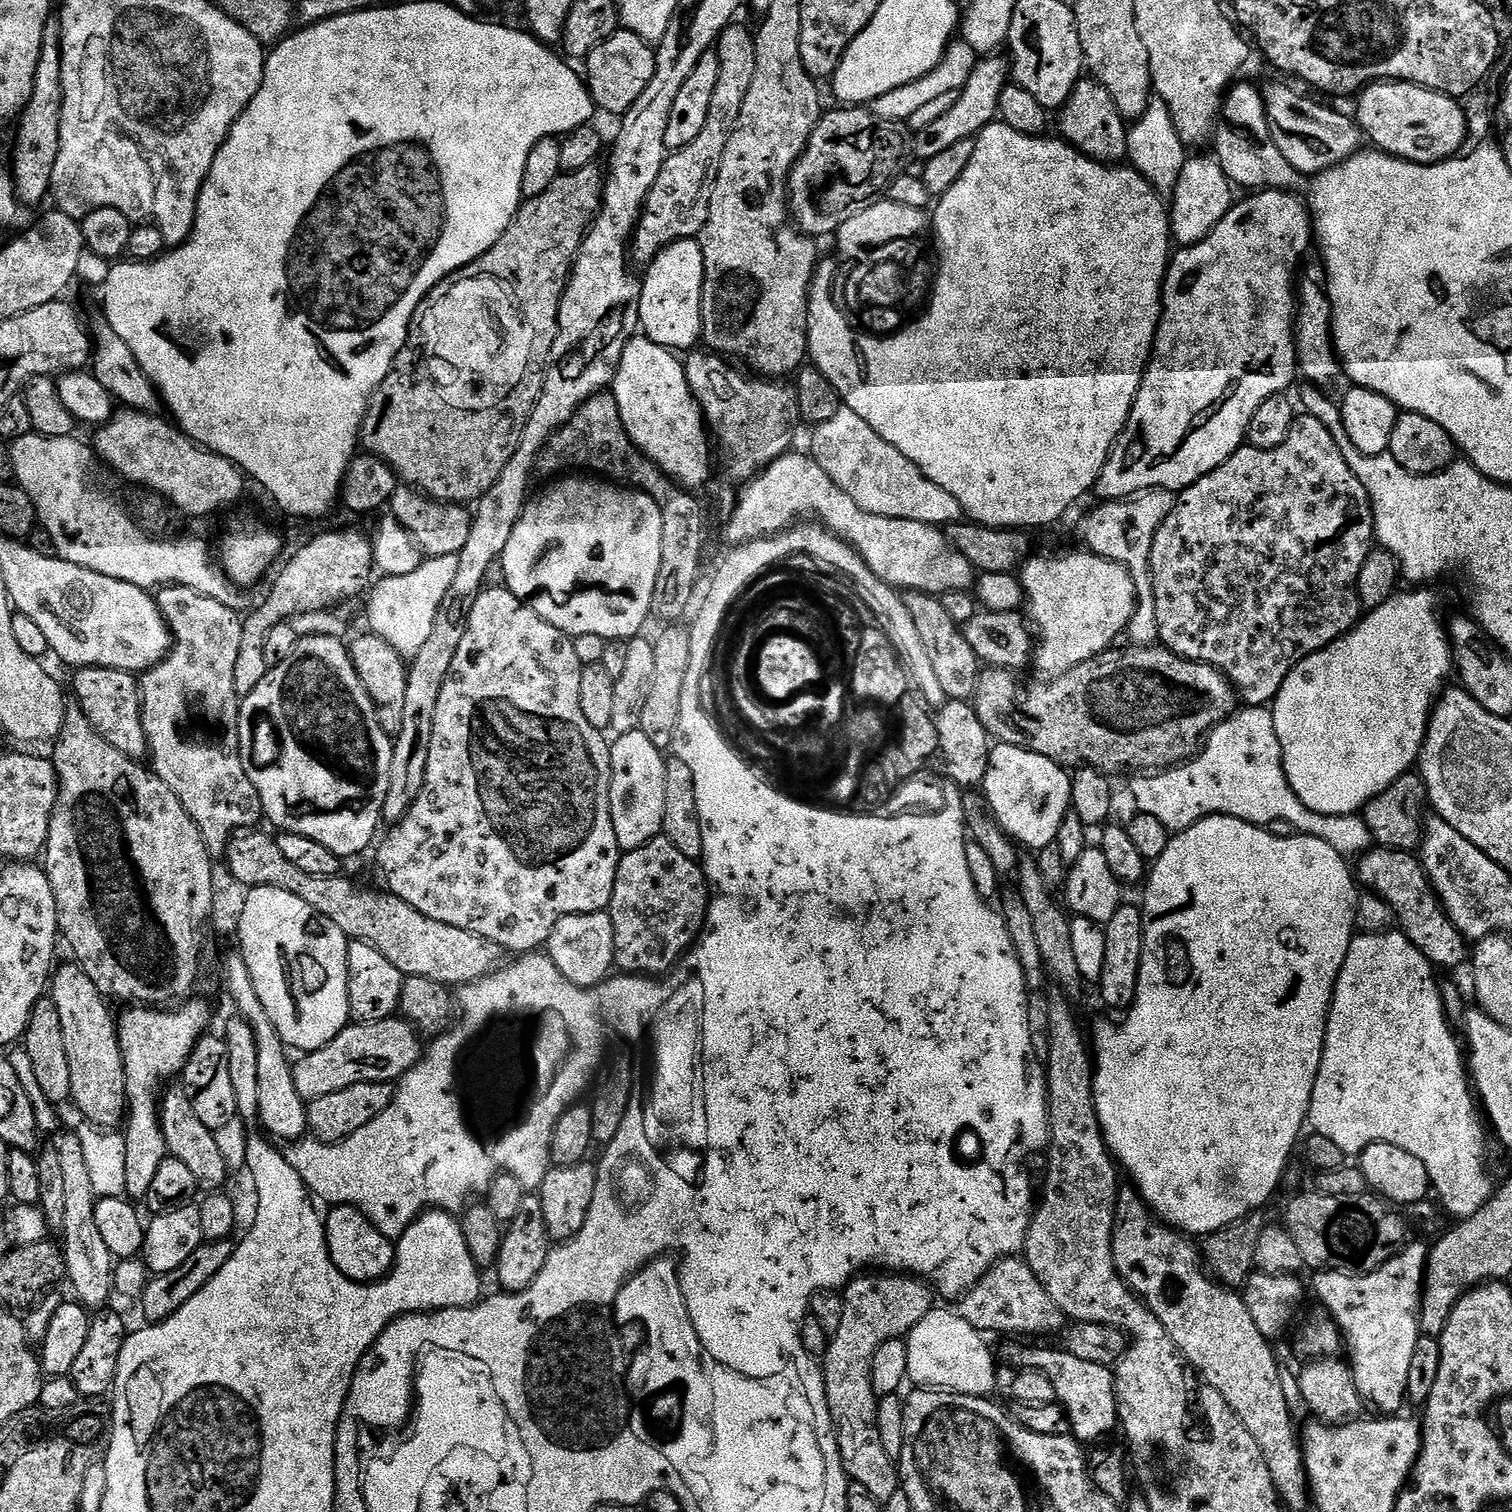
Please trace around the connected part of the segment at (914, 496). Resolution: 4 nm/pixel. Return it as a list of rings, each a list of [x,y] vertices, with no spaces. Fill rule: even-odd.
[[[841,406],[838,414],[834,414],[834,418],[815,425],[811,432],[811,457],[833,479],[834,485],[848,494],[862,511],[868,511],[872,515],[881,515],[882,518],[902,518],[910,522],[922,522],[933,526],[955,524],[961,519],[962,513],[958,502],[950,498],[946,490],[934,486],[934,482],[930,482],[930,478],[926,478],[922,470],[918,470],[918,466],[914,466],[914,462],[910,462],[906,454],[902,454],[902,450],[894,450],[894,446],[890,446],[886,438],[874,434],[874,430],[870,430],[870,426],[866,426],[866,422],[862,422],[862,418],[854,414],[854,410]]]

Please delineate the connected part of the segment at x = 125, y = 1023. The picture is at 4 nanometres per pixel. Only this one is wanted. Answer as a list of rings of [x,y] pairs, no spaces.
[[[189,998],[171,1010],[161,1010],[156,1006],[132,1006],[124,1010],[128,1012],[121,1016],[119,1013],[118,1016],[120,1057],[124,1059],[124,1081],[128,1093],[128,1129],[123,1129],[122,1132],[126,1142],[123,1191],[132,1202],[140,1202],[147,1197],[150,1185],[154,1182],[154,1174],[167,1155],[158,1117],[160,1083],[183,1073],[192,1047],[209,1031],[208,1023],[212,1020],[212,1012],[206,1001],[196,999]]]

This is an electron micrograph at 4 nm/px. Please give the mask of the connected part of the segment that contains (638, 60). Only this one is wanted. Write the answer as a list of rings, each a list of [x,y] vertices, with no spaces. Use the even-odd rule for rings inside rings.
[[[618,30],[587,56],[587,64],[586,83],[588,92],[592,95],[592,101],[601,113],[609,112],[610,115],[616,116],[615,118],[620,118],[632,109],[634,102],[638,102],[642,90],[650,86],[650,78],[654,78],[656,54],[653,45],[638,34]]]

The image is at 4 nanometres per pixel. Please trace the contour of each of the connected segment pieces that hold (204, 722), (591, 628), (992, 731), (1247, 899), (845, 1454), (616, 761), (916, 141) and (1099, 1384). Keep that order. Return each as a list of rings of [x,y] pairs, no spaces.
[[[171,585],[159,589],[154,601],[172,634],[172,646],[167,656],[139,677],[140,717],[148,743],[151,771],[176,795],[178,802],[190,814],[204,839],[209,856],[223,857],[229,839],[238,830],[252,830],[262,820],[258,790],[246,774],[240,757],[240,739],[236,723],[240,717],[241,697],[234,690],[234,665],[242,646],[244,621],[241,613],[222,606],[214,598],[206,598],[186,586]]]
[[[560,478],[557,484],[552,484],[540,497],[529,499],[528,503],[524,506],[524,513],[522,518],[518,518],[518,526],[514,526],[514,534],[510,534],[510,542],[506,542],[506,550],[502,557],[502,565],[504,564],[504,580],[503,583],[514,593],[519,599],[523,600],[528,607],[534,610],[534,614],[538,614],[546,622],[550,622],[550,626],[554,626],[558,630],[562,630],[570,637],[578,637],[582,634],[598,634],[598,638],[606,641],[622,640],[629,641],[633,636],[639,636],[645,631],[644,623],[650,620],[650,613],[652,610],[652,599],[654,598],[654,582],[658,582],[658,566],[662,566],[662,510],[658,510],[658,502],[654,502],[654,498],[650,498],[645,492],[637,492],[631,486],[617,486],[612,482],[605,482],[600,478],[584,478],[588,480],[568,480],[572,478]]]
[[[1127,646],[1121,652],[1117,650],[1109,650],[1095,656],[1093,660],[1082,662],[1076,668],[1072,668],[1066,674],[1055,678],[1045,679],[1044,684],[1019,684],[1015,680],[1011,671],[1002,668],[985,667],[983,671],[976,677],[976,689],[971,698],[971,705],[976,709],[976,717],[979,718],[985,733],[993,741],[1002,744],[1013,744],[1019,748],[1030,750],[1034,754],[1042,754],[1046,758],[1056,761],[1061,766],[1087,766],[1096,768],[1105,774],[1113,774],[1112,772],[1124,772],[1127,768],[1140,768],[1141,773],[1152,774],[1157,770],[1166,768],[1175,768],[1176,765],[1184,763],[1185,760],[1191,760],[1201,747],[1202,741],[1207,737],[1208,733],[1228,719],[1238,708],[1238,693],[1233,688],[1232,683],[1228,681],[1224,675],[1214,666],[1209,664],[1199,664],[1193,660],[1187,660],[1181,656],[1175,656],[1171,650],[1163,646]]]
[[[1207,816],[1199,820],[1197,824],[1191,824],[1186,830],[1175,833],[1169,839],[1166,850],[1162,858],[1158,858],[1151,865],[1146,876],[1144,888],[1144,904],[1142,911],[1144,914],[1144,945],[1142,946],[1142,962],[1140,963],[1140,973],[1138,974],[1138,986],[1136,987],[1136,997],[1131,1008],[1127,1009],[1125,1018],[1121,1024],[1100,1024],[1096,1028],[1096,1050],[1094,1046],[1094,1071],[1092,1073],[1092,1097],[1094,1106],[1098,1114],[1100,1129],[1104,1135],[1104,1145],[1112,1153],[1112,1159],[1116,1161],[1121,1169],[1124,1168],[1132,1175],[1131,1183],[1134,1185],[1145,1204],[1148,1205],[1151,1215],[1157,1220],[1175,1228],[1192,1238],[1203,1238],[1212,1232],[1222,1230],[1226,1225],[1234,1223],[1235,1220],[1243,1220],[1245,1216],[1253,1215],[1260,1207],[1271,1198],[1276,1192],[1276,1187],[1280,1184],[1280,1179],[1284,1176],[1284,1171],[1288,1168],[1288,1159],[1292,1156],[1292,1147],[1301,1139],[1300,1131],[1306,1128],[1308,1118],[1308,1107],[1310,1098],[1314,1094],[1314,1082],[1318,1078],[1318,1070],[1322,1062],[1322,1050],[1324,1049],[1324,1039],[1326,1038],[1326,1026],[1328,1025],[1328,1011],[1332,1005],[1332,995],[1336,989],[1336,979],[1342,970],[1342,962],[1346,962],[1346,954],[1350,950],[1350,942],[1357,931],[1355,924],[1355,912],[1358,901],[1358,881],[1350,867],[1349,861],[1338,854],[1338,850],[1326,846],[1313,836],[1301,836],[1291,834],[1284,836],[1269,832],[1267,827],[1259,824],[1251,824],[1245,820],[1239,820],[1233,816]]]
[[[860,1274],[847,1284],[842,1292],[844,1305],[842,1306],[842,1322],[838,1330],[831,1333],[828,1349],[822,1358],[822,1375],[826,1402],[832,1415],[832,1426],[836,1437],[836,1445],[840,1451],[840,1460],[844,1464],[845,1473],[853,1484],[862,1486],[871,1496],[878,1498],[884,1504],[892,1495],[901,1491],[900,1474],[897,1465],[882,1450],[882,1438],[878,1438],[876,1425],[876,1391],[870,1382],[870,1366],[878,1346],[882,1342],[899,1340],[907,1337],[908,1332],[934,1307],[934,1292],[923,1279],[911,1274]]]
[[[640,731],[627,732],[616,736],[611,741],[610,751],[610,818],[614,822],[614,834],[618,838],[618,846],[624,852],[634,850],[646,842],[650,842],[664,831],[664,815],[666,814],[666,756],[661,748],[654,746],[650,738]]]
[[[988,54],[980,58],[974,66],[973,73],[960,90],[958,102],[951,106],[946,114],[935,119],[930,126],[918,130],[910,140],[910,152],[917,156],[920,162],[942,154],[949,146],[955,146],[963,140],[970,140],[980,135],[980,131],[997,119],[999,113],[999,98],[1002,90],[1010,83],[1010,64],[1003,55]]]
[[[1008,1344],[1004,1348],[1004,1356],[1013,1364],[1013,1369],[1032,1368],[1050,1378],[1056,1403],[1068,1413],[1068,1427],[1075,1439],[1081,1442],[1100,1440],[1107,1432],[1117,1431],[1116,1377],[1113,1369],[1094,1362],[1082,1362],[1082,1358],[1074,1358],[1074,1354],[1056,1348],[1027,1348],[1024,1344]]]

